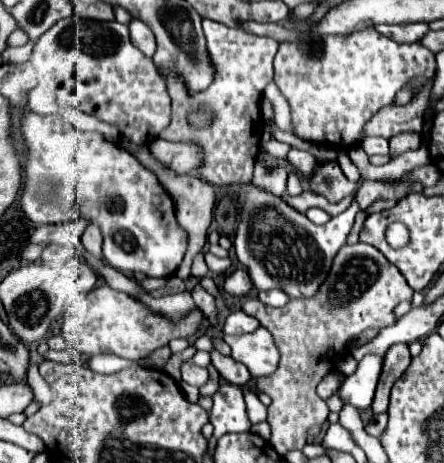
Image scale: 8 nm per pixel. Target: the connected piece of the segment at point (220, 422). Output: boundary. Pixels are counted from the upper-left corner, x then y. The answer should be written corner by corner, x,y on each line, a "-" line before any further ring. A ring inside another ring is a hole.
222,380
212,400
214,406
210,410
210,424
214,426
214,438
220,438
230,432
250,430
252,424
246,416
246,406
244,406
240,386

